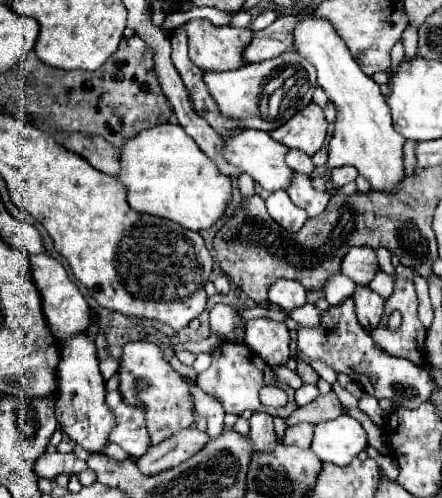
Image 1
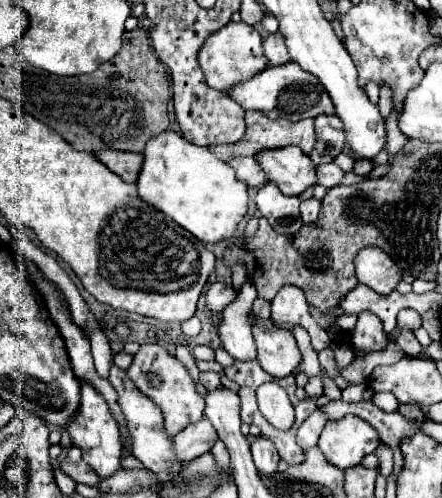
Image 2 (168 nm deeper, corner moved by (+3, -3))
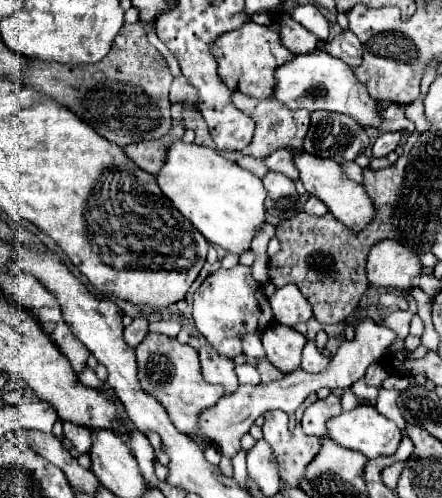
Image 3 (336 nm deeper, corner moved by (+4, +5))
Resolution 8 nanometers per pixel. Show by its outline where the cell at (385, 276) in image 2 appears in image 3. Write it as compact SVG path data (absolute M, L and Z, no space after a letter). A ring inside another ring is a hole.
M382 240L368 252L366 274L370 288L406 290L412 286L414 276L420 274L420 268L422 264L418 256L396 240Z

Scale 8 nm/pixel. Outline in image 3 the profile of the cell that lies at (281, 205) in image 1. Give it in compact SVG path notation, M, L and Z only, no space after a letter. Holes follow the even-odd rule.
M268 172L262 178L262 184L268 192L266 196L266 212L278 220L290 220L300 210L300 196L296 192L294 180L284 174Z

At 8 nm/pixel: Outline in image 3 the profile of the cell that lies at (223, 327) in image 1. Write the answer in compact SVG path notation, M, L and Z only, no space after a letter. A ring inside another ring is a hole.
M246 334L242 338L242 348L244 348L244 356L248 356L248 360L258 360L258 356L264 356L258 334Z

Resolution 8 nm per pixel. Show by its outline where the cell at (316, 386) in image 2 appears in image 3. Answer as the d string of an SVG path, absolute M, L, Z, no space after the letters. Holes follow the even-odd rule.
M308 342L304 346L304 356L302 356L302 370L306 372L322 372L326 368L326 364L330 362L328 356L322 356L320 350L316 348L314 342Z

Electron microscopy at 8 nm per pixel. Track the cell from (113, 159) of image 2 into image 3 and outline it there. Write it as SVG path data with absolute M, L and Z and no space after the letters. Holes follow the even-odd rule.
M148 140L148 142L138 142L138 144L128 144L124 148L124 154L144 172L156 174L158 168L162 168L166 152L166 142L164 140Z

